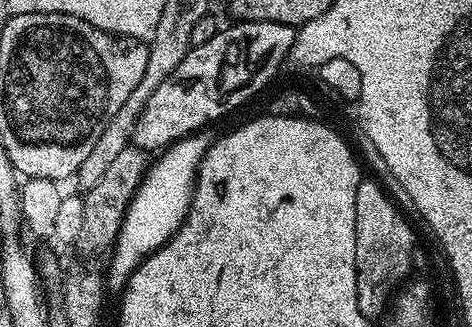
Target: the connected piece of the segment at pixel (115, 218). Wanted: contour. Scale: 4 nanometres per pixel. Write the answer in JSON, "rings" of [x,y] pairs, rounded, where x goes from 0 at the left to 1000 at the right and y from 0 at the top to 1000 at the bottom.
{"rings":[[[280,440],[269,443],[229,505],[227,526],[203,554],[201,569],[178,584],[176,691],[167,697],[161,761],[229,768],[237,755],[248,734],[248,713],[256,706],[256,679],[265,667],[273,618],[307,544],[307,523],[318,505],[320,483],[309,462]]]}

